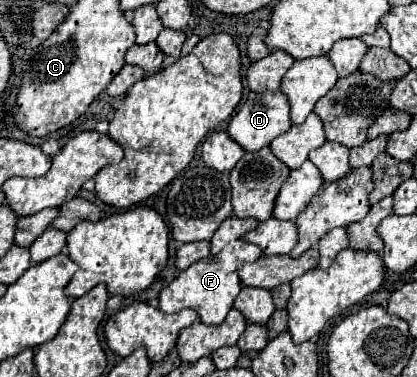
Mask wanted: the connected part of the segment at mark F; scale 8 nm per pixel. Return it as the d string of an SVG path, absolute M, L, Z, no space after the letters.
M245 240L229 242L219 254L191 264L171 284L167 284L159 294L159 310L165 314L175 314L183 308L193 308L203 324L221 324L227 312L233 308L233 300L241 292L237 268L243 262L255 262L257 258L261 258L261 252L259 248L255 248L255 244L249 244Z

